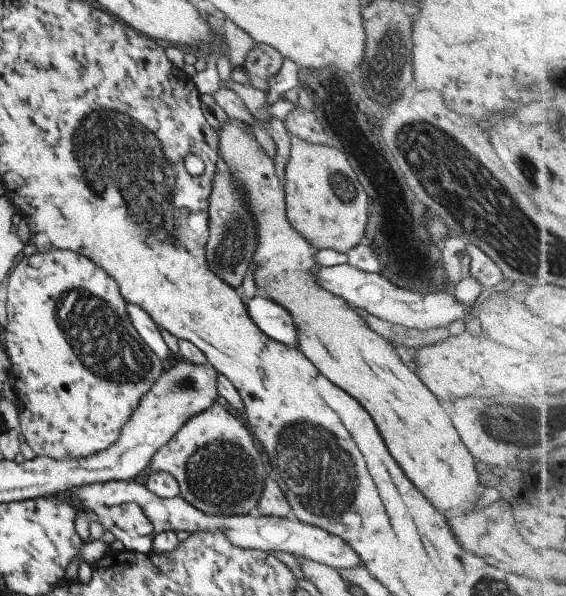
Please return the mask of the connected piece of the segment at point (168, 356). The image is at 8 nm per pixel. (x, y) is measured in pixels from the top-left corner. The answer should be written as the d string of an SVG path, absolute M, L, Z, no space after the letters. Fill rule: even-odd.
M126 303L127 312L130 316L132 325L140 334L140 337L150 346L150 349L162 360L173 362L177 356L166 346L160 328L154 323L154 320L141 307Z

